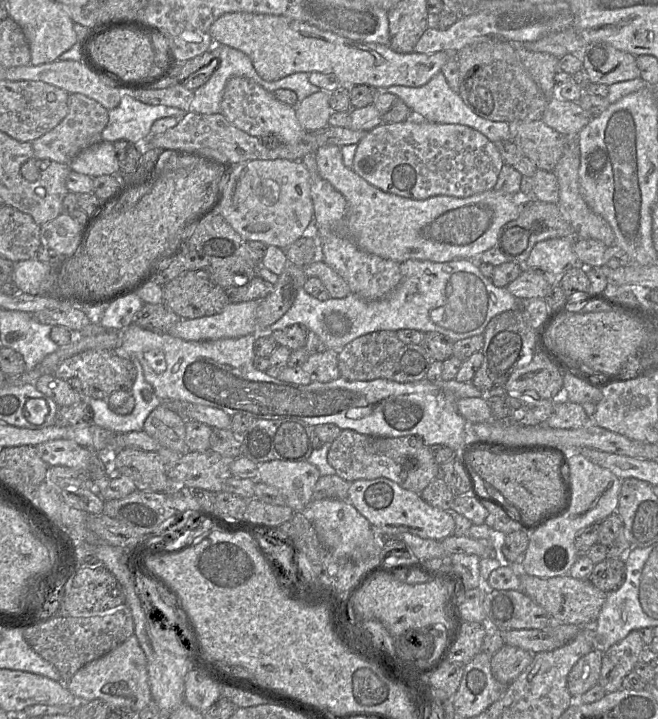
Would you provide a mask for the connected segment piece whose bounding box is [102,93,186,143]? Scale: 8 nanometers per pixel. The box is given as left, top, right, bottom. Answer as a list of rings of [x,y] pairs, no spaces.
[[[122,93],[119,105],[108,111],[109,120],[102,132],[102,139],[114,143],[127,140],[132,143],[146,141],[153,123],[164,117],[185,115],[185,111],[164,105],[149,105]]]

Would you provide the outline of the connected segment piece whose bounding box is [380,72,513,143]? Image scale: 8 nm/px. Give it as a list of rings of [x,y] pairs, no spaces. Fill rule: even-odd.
[[[442,72],[437,73],[423,86],[395,85],[381,89],[380,92],[388,92],[399,97],[410,108],[414,117],[423,117],[428,122],[465,125],[479,131],[493,143],[512,141],[511,124],[513,123],[491,121],[477,115],[450,87]]]

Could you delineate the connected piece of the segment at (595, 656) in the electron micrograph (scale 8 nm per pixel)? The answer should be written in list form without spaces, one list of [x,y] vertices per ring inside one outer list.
[[[594,649],[572,667],[567,677],[567,687],[573,698],[579,697],[598,684],[602,654],[598,649]]]

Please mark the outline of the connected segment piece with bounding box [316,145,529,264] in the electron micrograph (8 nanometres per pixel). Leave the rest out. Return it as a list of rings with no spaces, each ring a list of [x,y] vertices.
[[[323,146],[316,152],[316,162],[320,176],[339,191],[348,203],[347,215],[336,225],[336,233],[349,237],[360,249],[383,259],[399,264],[408,260],[449,262],[456,259],[473,259],[484,251],[497,246],[501,229],[515,220],[524,204],[529,202],[520,191],[517,195],[495,189],[484,191],[466,198],[438,195],[425,200],[409,199],[384,192],[369,184],[343,163],[340,147]]]

